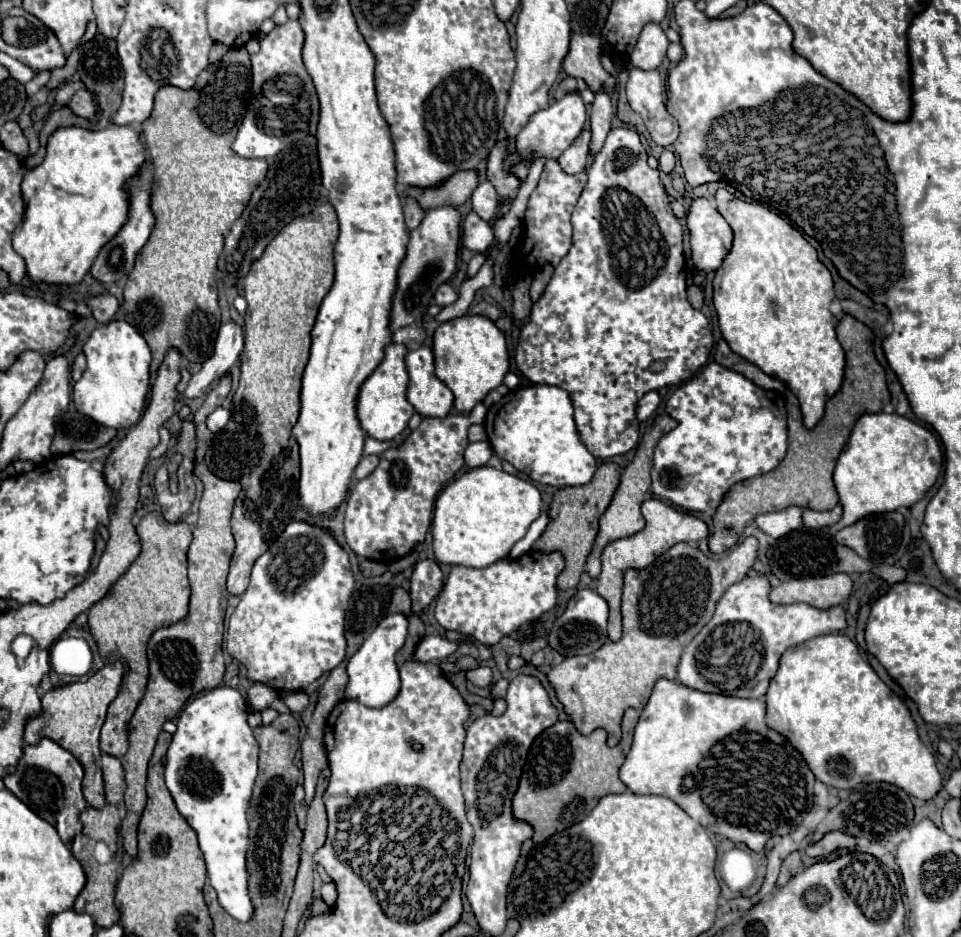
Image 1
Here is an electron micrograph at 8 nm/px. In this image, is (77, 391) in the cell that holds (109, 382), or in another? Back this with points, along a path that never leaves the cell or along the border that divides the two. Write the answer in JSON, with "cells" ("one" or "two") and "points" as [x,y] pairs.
{"cells":"one","points":[[93,388]]}

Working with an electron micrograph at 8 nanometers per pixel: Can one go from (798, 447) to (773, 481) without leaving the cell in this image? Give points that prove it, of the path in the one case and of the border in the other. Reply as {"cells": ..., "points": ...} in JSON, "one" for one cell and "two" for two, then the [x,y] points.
{"cells":"one","points":[[793,473]]}

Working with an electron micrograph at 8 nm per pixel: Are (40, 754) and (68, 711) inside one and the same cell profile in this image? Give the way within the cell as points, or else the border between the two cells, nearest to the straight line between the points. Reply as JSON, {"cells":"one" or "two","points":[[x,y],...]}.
{"cells":"two","points":[[26,744],[36,745],[43,739],[50,739],[68,750],[68,752],[71,752],[80,761],[84,773],[82,792],[88,807]]}

